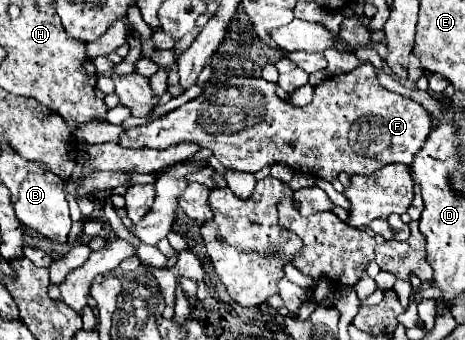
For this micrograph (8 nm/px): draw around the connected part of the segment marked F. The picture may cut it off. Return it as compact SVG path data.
M362 62L358 68L346 74L336 74L326 78L314 90L314 100L302 108L292 106L282 98L278 98L276 88L278 88L276 82L268 82L264 78L254 78L254 76L228 78L224 82L206 88L198 98L186 102L178 110L172 110L156 118L154 122L138 128L128 128L122 134L120 144L128 148L168 148L180 142L192 142L210 148L226 168L258 172L266 164L284 162L300 174L308 176L312 174L314 178L334 182L340 172L354 176L354 174L376 172L378 168L392 162L412 164L422 144L426 142L426 136L432 130L430 112L422 104L386 90L378 82L378 74L372 62Z

